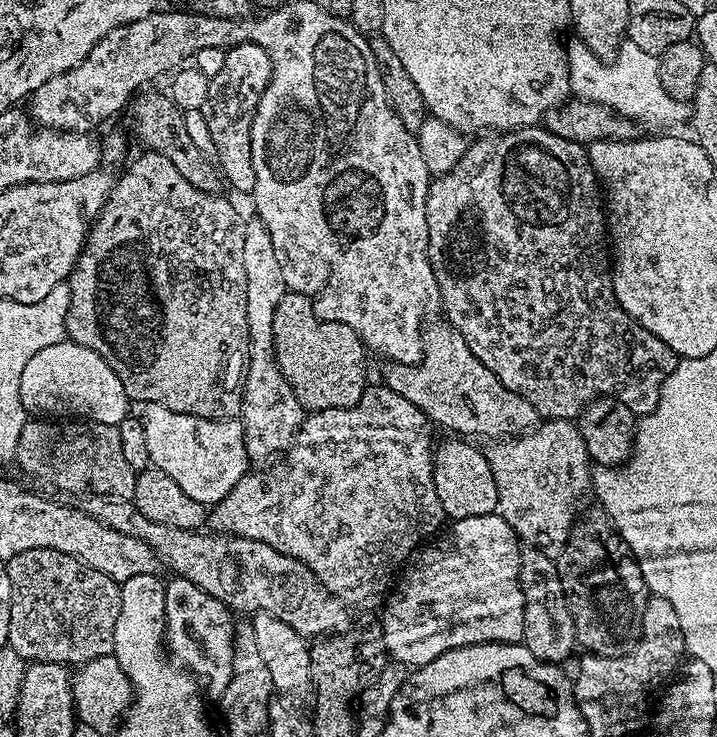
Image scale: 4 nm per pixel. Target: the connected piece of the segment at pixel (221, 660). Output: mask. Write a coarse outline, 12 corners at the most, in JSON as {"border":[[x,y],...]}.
{"border":[[181,576],[164,585],[171,659],[213,698],[230,686],[232,609]]}

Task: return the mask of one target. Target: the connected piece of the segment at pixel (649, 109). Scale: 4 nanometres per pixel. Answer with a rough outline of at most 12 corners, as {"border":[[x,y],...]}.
{"border":[[567,41],[571,95],[672,130],[685,101],[662,90],[659,59],[624,42],[609,62]]}

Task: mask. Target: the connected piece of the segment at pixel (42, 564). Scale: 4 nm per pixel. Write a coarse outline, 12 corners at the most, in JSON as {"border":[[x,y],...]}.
{"border":[[49,548],[7,557],[7,647],[114,653],[120,584]]}

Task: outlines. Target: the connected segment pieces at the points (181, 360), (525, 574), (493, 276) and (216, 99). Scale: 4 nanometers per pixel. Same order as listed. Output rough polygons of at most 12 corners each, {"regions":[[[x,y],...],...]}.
{"regions":[[[162,154],[117,179],[67,339],[129,401],[244,403],[246,220]],[[521,547],[523,644],[547,664],[577,647],[553,557]],[[516,128],[428,185],[447,323],[544,420],[656,411],[587,147]],[[236,44],[203,106],[214,160],[254,190],[250,134],[272,77],[257,44]]]}

